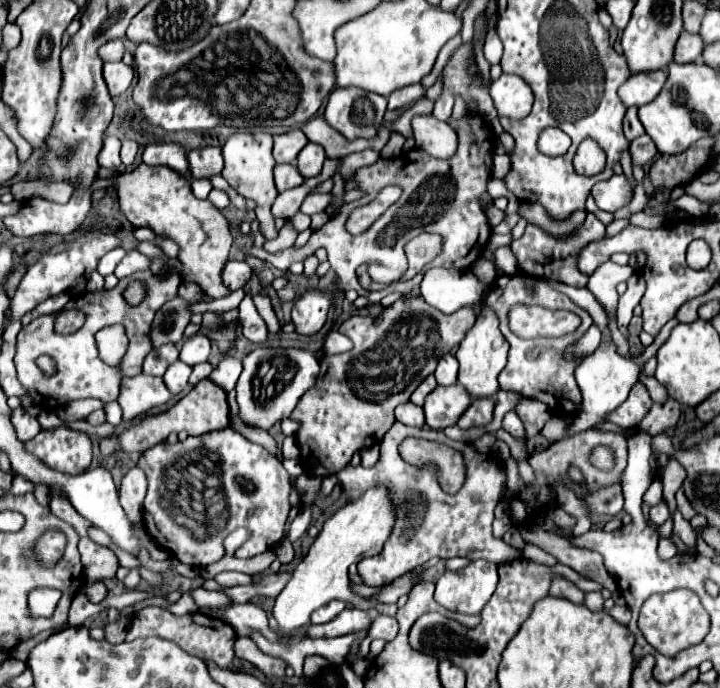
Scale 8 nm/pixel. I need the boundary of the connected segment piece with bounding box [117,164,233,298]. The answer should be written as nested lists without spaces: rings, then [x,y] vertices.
[[[139,164],[131,172],[123,172],[117,178],[117,194],[121,212],[135,228],[149,226],[153,232],[169,236],[177,242],[179,260],[183,264],[183,280],[199,284],[211,298],[223,298],[229,294],[229,290],[223,288],[221,278],[233,242],[229,222],[209,200],[199,200],[193,196],[191,182],[185,176],[169,166]]]

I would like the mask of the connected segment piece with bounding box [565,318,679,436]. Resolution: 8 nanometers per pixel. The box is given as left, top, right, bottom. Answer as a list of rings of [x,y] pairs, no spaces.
[[[676,318],[671,319],[655,337],[653,344],[648,346],[641,356],[637,356],[635,360],[627,360],[623,356],[617,354],[617,348],[611,340],[611,334],[607,330],[607,322],[603,322],[599,328],[603,330],[603,342],[601,346],[591,354],[587,356],[575,370],[575,380],[579,384],[579,390],[581,390],[581,396],[583,396],[583,410],[575,416],[573,420],[573,426],[569,428],[569,432],[565,436],[571,436],[575,432],[583,432],[583,430],[589,430],[591,426],[595,424],[601,424],[603,422],[603,416],[609,414],[611,410],[615,410],[621,402],[627,400],[627,394],[631,390],[631,386],[637,382],[637,376],[639,376],[639,364],[645,364],[649,358],[656,355],[657,350],[669,337],[671,330],[679,323]]]

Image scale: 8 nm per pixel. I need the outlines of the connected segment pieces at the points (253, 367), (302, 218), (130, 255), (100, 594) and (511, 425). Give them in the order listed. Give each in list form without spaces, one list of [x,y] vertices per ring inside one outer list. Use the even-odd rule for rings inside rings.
[[[257,346],[243,360],[243,372],[237,380],[239,416],[251,424],[269,430],[277,420],[283,420],[297,406],[297,398],[307,392],[319,374],[319,362],[313,350],[303,348],[271,348]]]
[[[297,212],[293,218],[289,218],[285,224],[289,224],[289,226],[293,226],[293,230],[297,230],[297,232],[303,232],[305,228],[309,228],[309,224],[311,224],[311,220],[309,220],[309,216],[305,216],[305,214],[301,214],[301,212]]]
[[[133,250],[133,252],[127,252],[127,256],[119,262],[119,266],[115,268],[115,276],[127,278],[139,270],[149,270],[149,268],[151,268],[151,260],[147,256],[143,256],[141,252]]]
[[[103,582],[89,584],[89,588],[87,588],[87,598],[89,598],[91,602],[95,602],[95,604],[99,604],[99,602],[105,598],[105,594],[107,594],[107,588],[105,588]]]
[[[513,410],[505,414],[505,418],[503,418],[503,430],[507,430],[507,432],[509,432],[511,436],[515,436],[515,438],[523,438],[523,436],[525,436],[523,424],[521,424],[519,416],[517,416]]]

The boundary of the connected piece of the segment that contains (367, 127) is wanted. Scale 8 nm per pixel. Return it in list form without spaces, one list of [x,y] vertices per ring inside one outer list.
[[[335,88],[325,106],[325,120],[347,140],[373,138],[383,122],[387,98],[361,88]]]

